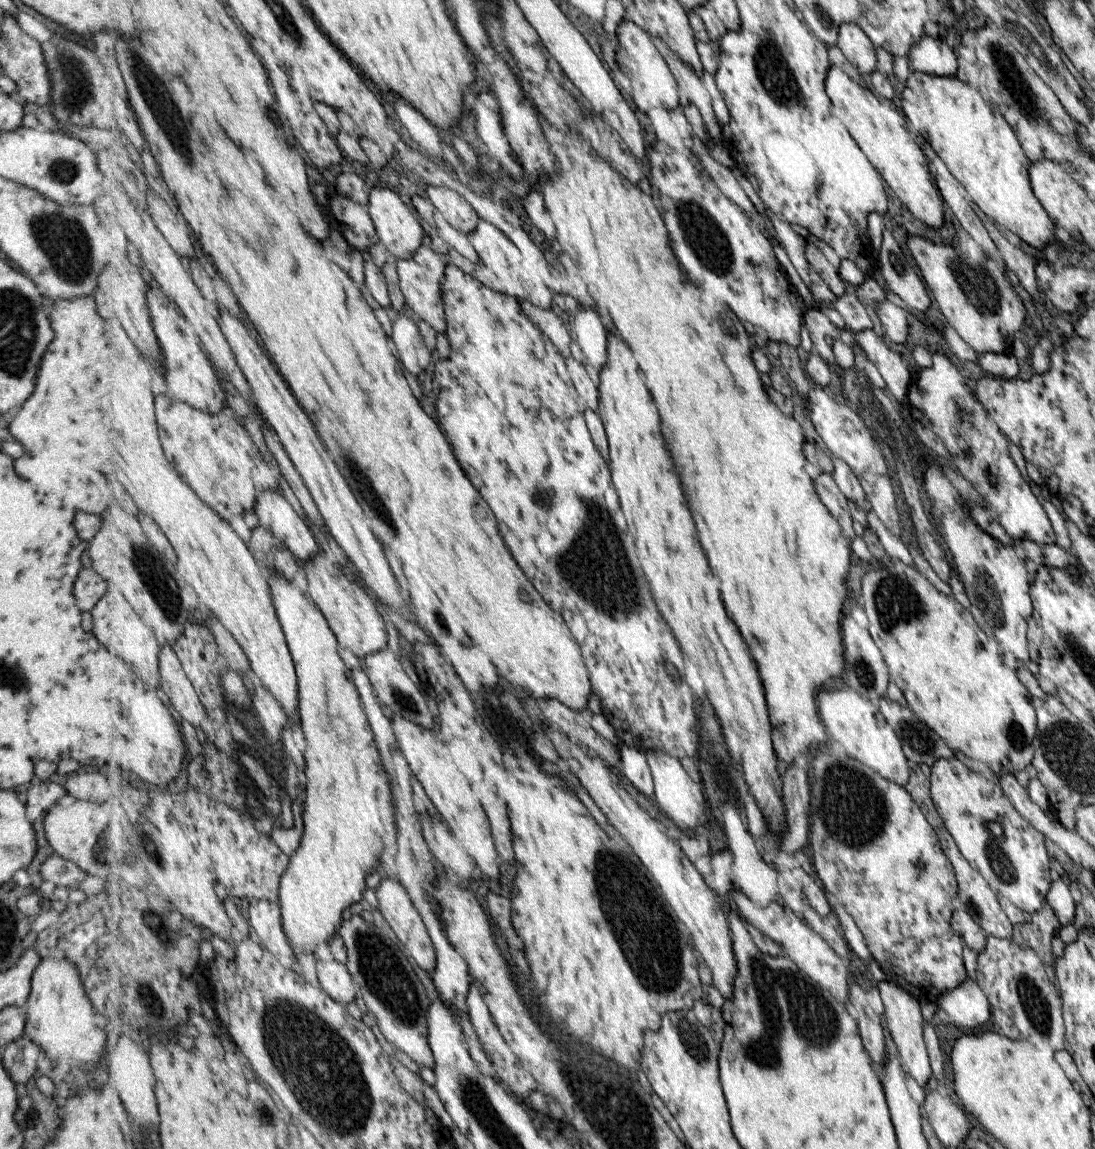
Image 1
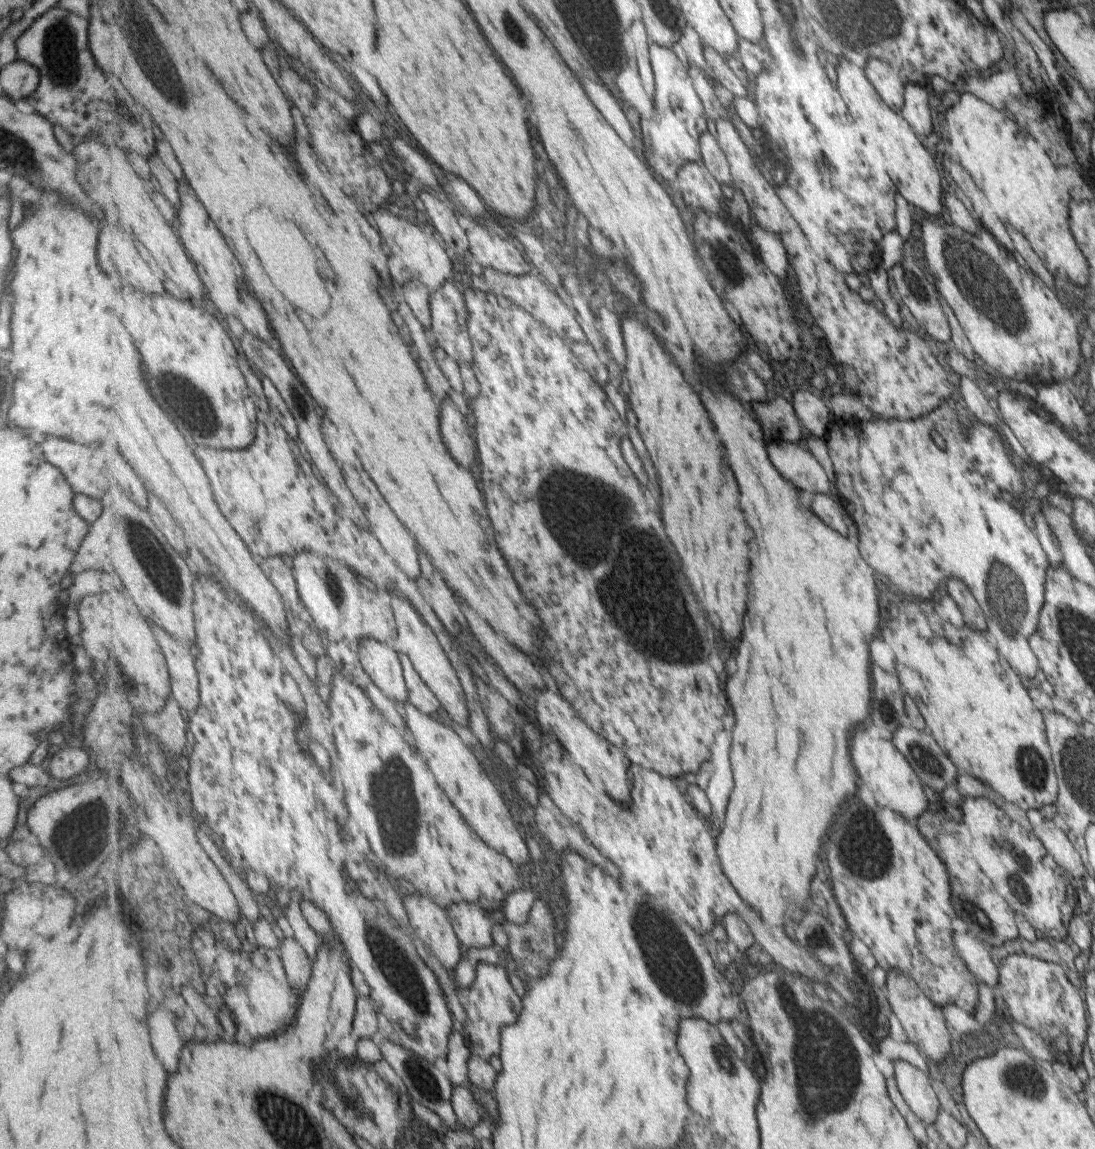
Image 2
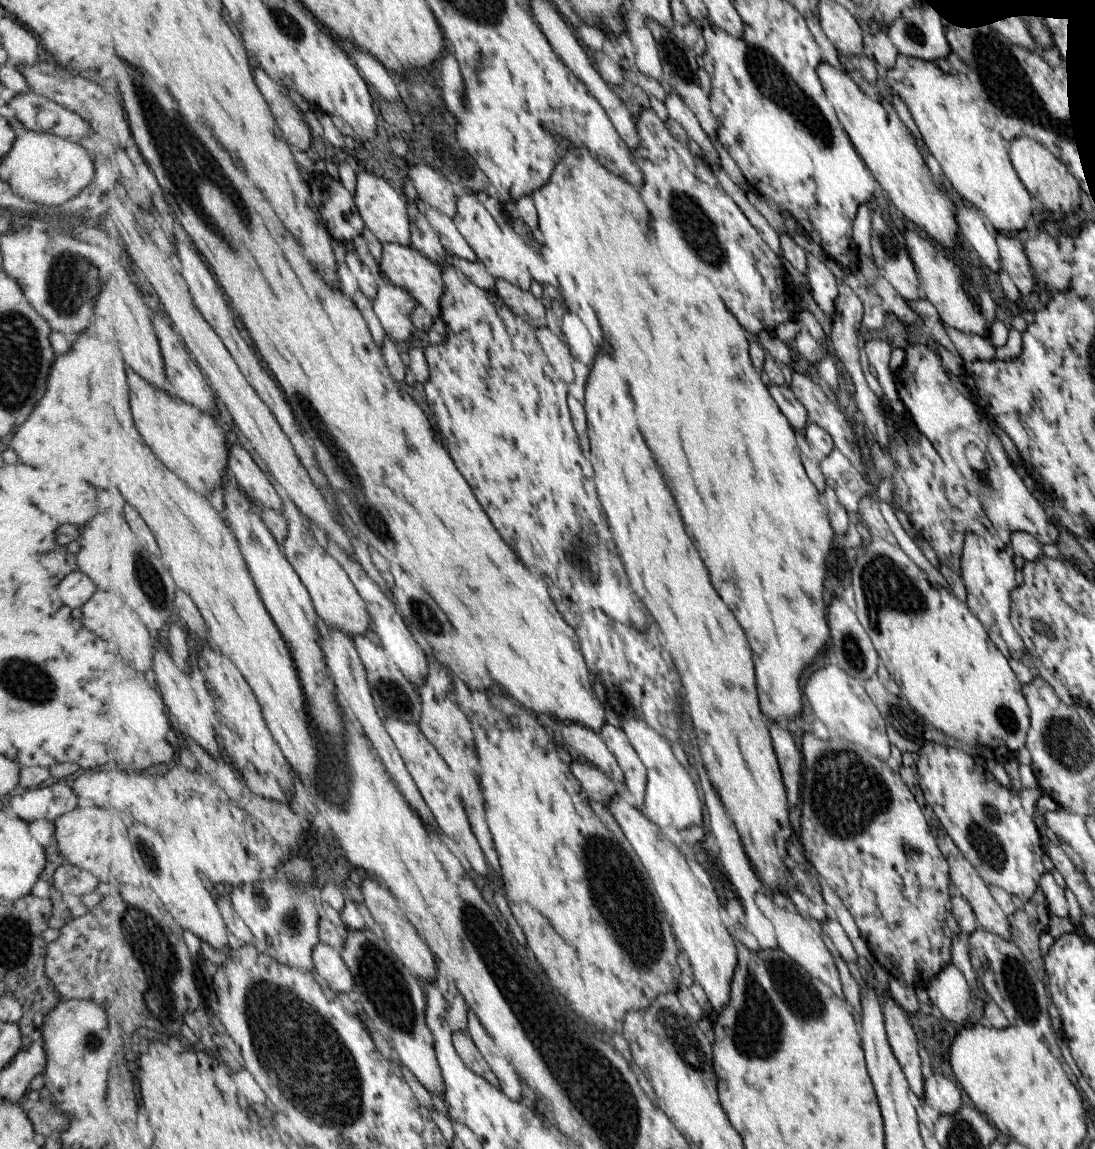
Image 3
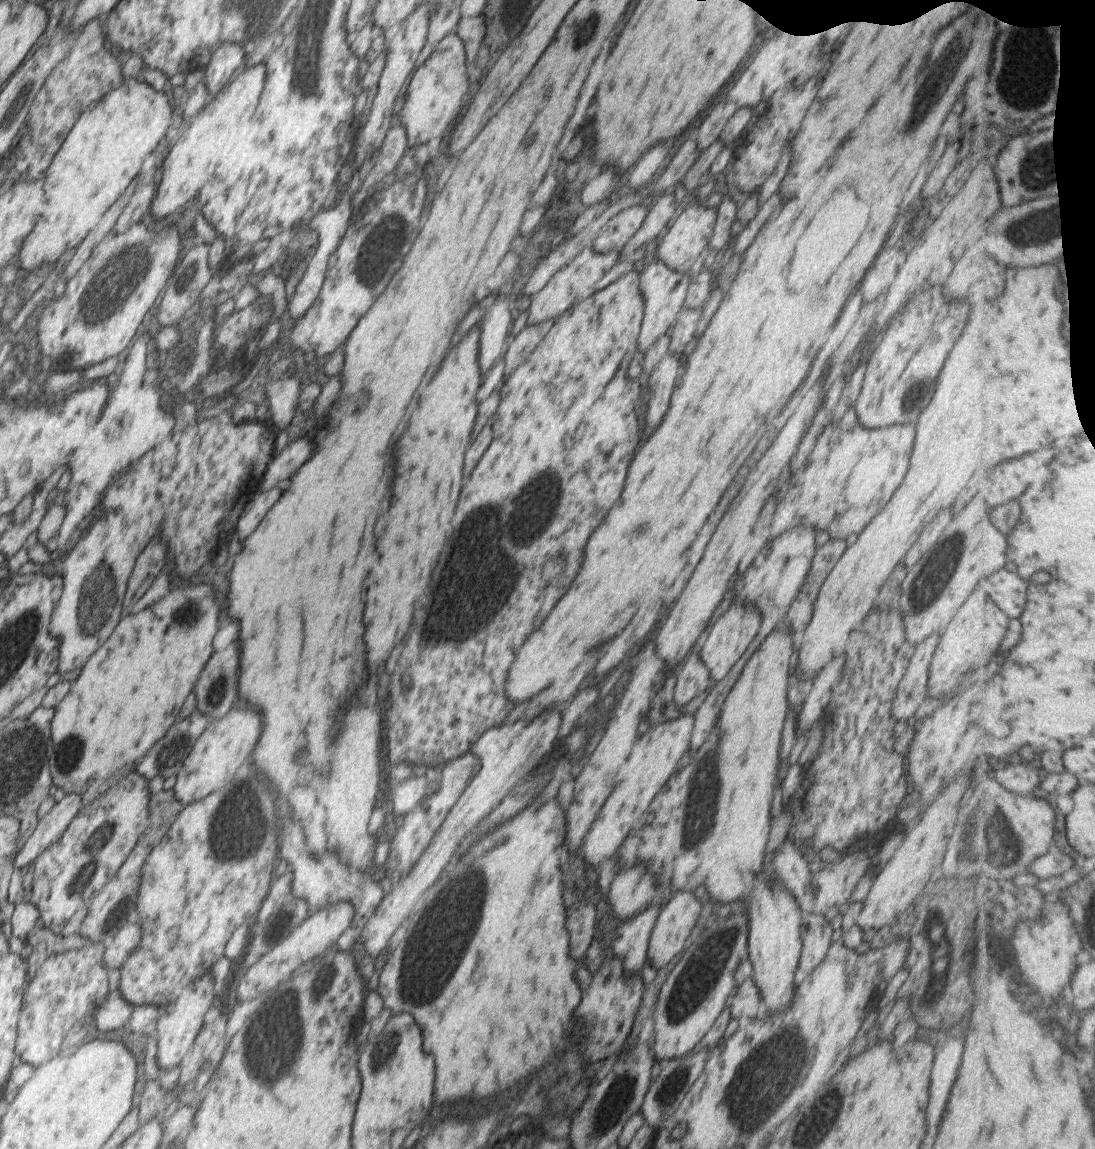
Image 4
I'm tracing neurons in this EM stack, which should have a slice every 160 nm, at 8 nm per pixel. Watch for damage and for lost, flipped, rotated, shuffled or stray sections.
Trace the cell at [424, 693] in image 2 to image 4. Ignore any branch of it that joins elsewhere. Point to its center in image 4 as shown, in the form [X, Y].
[692, 679]

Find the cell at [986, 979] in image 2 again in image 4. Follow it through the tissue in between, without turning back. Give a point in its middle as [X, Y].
[115, 956]

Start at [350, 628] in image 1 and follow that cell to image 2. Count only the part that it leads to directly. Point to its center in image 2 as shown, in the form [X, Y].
[384, 665]

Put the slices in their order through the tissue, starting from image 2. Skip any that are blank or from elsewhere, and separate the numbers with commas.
2, 4, 1, 3

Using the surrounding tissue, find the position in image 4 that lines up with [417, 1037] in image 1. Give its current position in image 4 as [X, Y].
[677, 1037]

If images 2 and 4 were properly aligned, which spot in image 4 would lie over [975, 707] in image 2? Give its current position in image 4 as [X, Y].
[119, 707]

